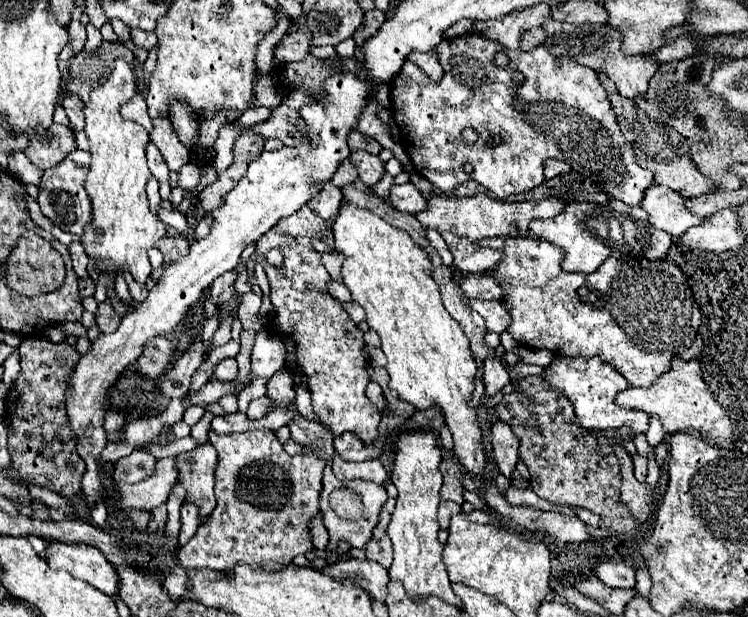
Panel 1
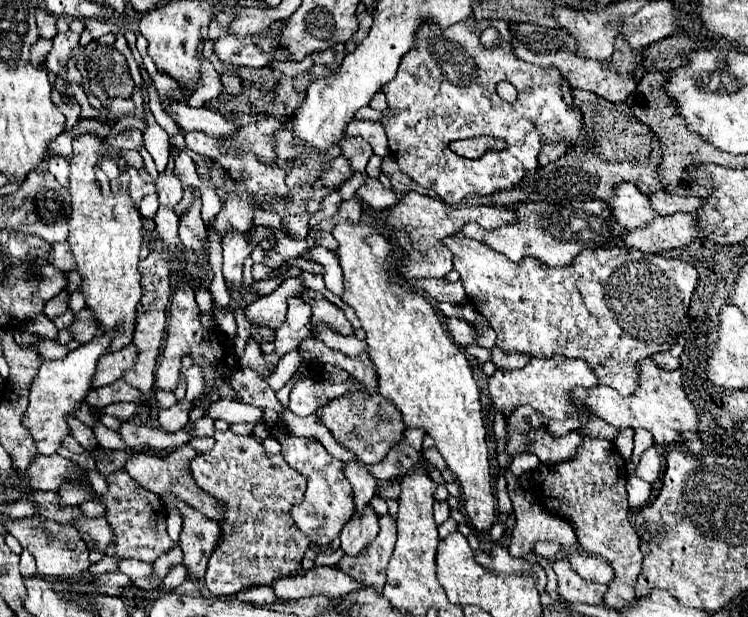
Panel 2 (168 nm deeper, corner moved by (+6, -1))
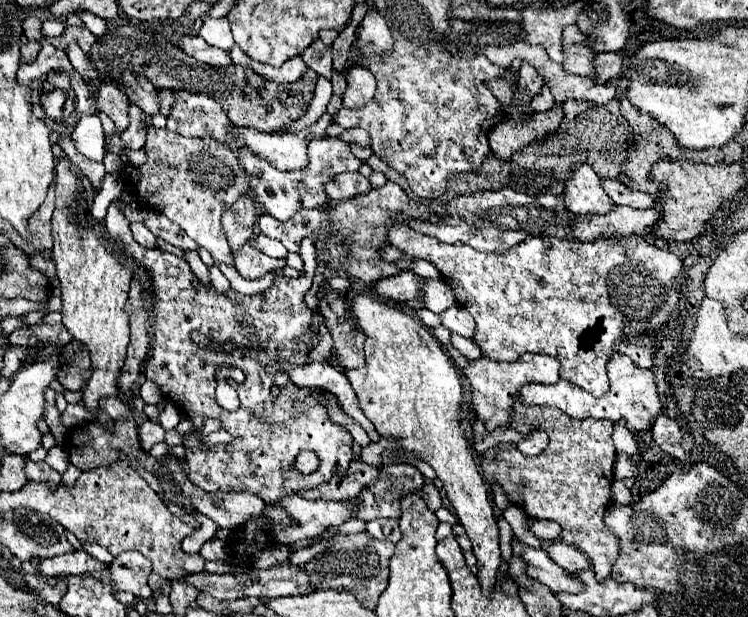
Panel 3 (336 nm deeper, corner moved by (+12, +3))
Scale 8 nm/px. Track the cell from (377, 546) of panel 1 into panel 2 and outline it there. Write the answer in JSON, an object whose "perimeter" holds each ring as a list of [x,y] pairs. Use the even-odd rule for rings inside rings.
{"perimeter":[[[390,514],[380,516],[380,532],[374,542],[370,542],[356,558],[344,556],[336,566],[342,568],[354,580],[374,586],[382,592],[386,582],[386,566],[392,556],[396,542],[396,520]]]}

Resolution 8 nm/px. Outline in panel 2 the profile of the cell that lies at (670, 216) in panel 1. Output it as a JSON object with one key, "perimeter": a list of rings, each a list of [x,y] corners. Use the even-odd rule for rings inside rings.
{"perimeter":[[[620,184],[608,204],[612,206],[614,218],[626,228],[644,228],[646,224],[650,224],[650,220],[660,216],[652,208],[650,198],[642,194],[634,184]]]}

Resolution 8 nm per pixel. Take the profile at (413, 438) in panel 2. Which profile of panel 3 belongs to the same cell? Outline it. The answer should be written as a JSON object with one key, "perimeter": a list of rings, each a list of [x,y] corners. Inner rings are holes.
{"perimeter":[[[356,460],[350,462],[348,472],[344,476],[332,476],[330,482],[320,484],[320,488],[312,488],[308,492],[296,492],[298,496],[306,500],[352,500],[358,496],[358,492],[368,486],[378,476],[378,468],[362,466],[356,468]]]}

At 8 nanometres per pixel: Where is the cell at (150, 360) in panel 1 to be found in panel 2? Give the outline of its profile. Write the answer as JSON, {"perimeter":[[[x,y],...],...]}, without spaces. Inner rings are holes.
{"perimeter":[[[130,342],[126,348],[118,350],[118,352],[104,354],[98,360],[98,368],[96,368],[96,374],[94,374],[94,380],[92,380],[94,388],[102,388],[106,384],[120,380],[126,370],[134,368],[136,358],[138,358],[138,350],[136,350],[134,342]]]}

